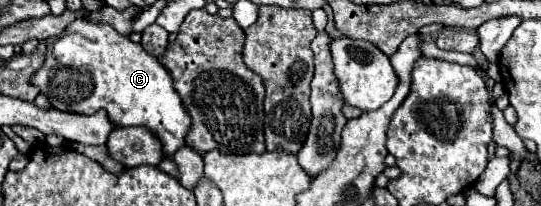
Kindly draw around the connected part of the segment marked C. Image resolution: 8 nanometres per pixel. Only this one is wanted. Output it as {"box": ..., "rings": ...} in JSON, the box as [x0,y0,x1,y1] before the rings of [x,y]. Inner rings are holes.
{"box":[29,17,191,157],"rings":[[[77,17],[73,23],[65,27],[61,35],[49,37],[45,61],[41,69],[29,77],[29,83],[39,87],[39,93],[47,95],[51,107],[63,113],[91,115],[91,107],[101,107],[109,113],[109,119],[117,127],[143,125],[151,129],[161,139],[167,157],[173,157],[173,153],[181,145],[185,145],[185,133],[189,131],[191,121],[189,121],[189,113],[185,113],[183,109],[177,91],[173,89],[173,79],[169,77],[169,71],[159,63],[157,57],[143,51],[139,43],[133,43],[129,37],[117,33],[113,27],[105,23],[91,23],[83,17]]]}

